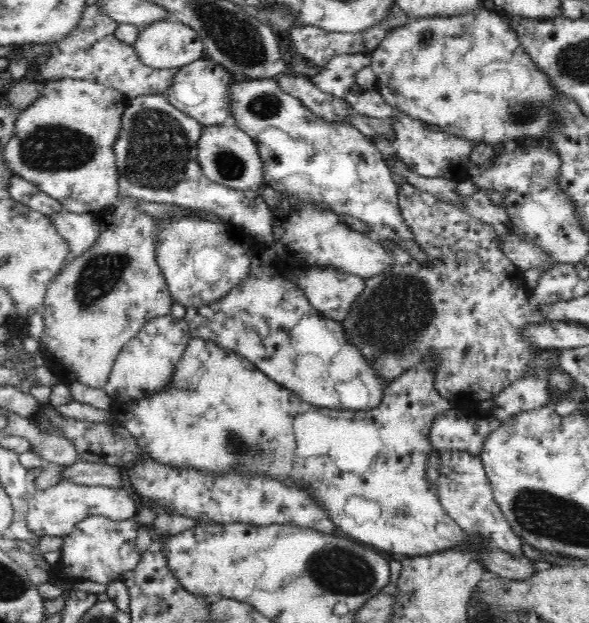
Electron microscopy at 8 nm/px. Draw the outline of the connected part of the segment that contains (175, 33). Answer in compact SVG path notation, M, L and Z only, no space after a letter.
M174 19L156 21L139 27L138 37L132 46L144 64L157 69L180 68L205 57L204 43L199 39L197 32Z

